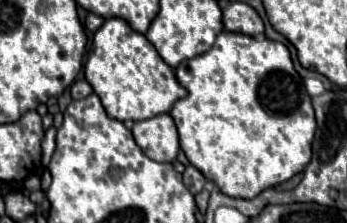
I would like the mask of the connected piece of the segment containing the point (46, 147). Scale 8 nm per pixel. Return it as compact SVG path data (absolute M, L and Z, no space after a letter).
M51 126L48 130L45 131L44 138L42 141L42 165L46 167L51 158L52 154L54 153L56 143L55 143L55 138L56 138L56 132L57 129L54 126Z

